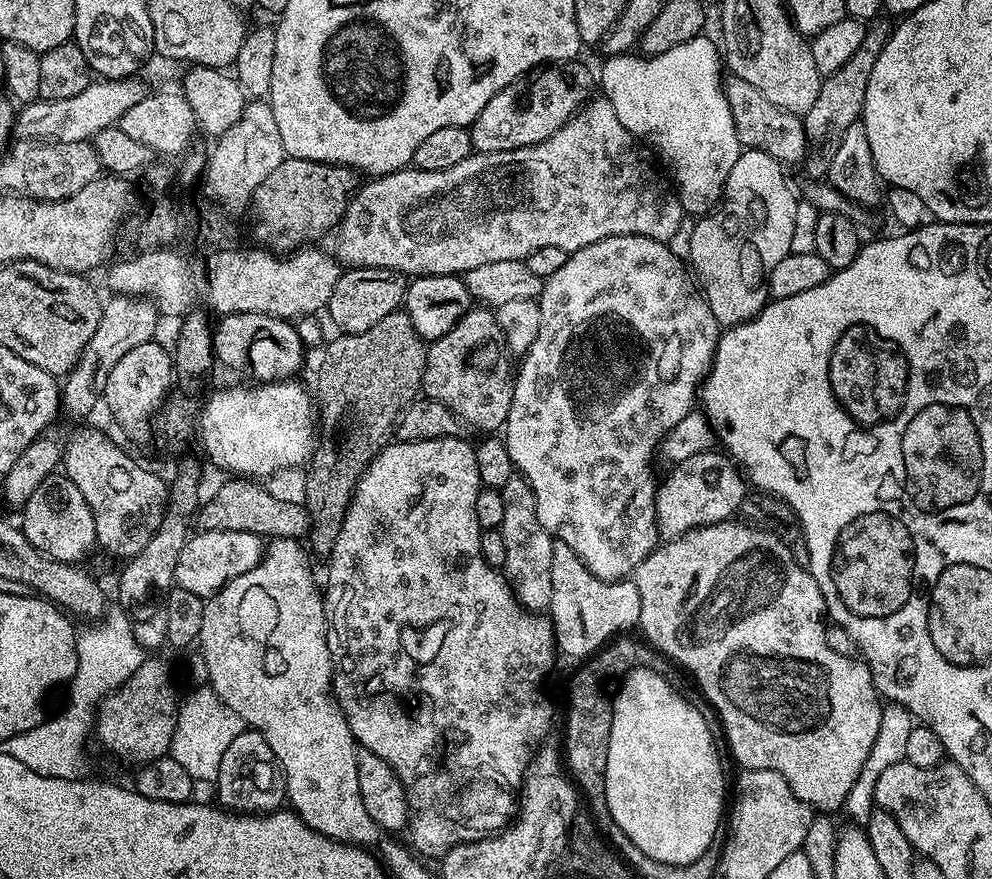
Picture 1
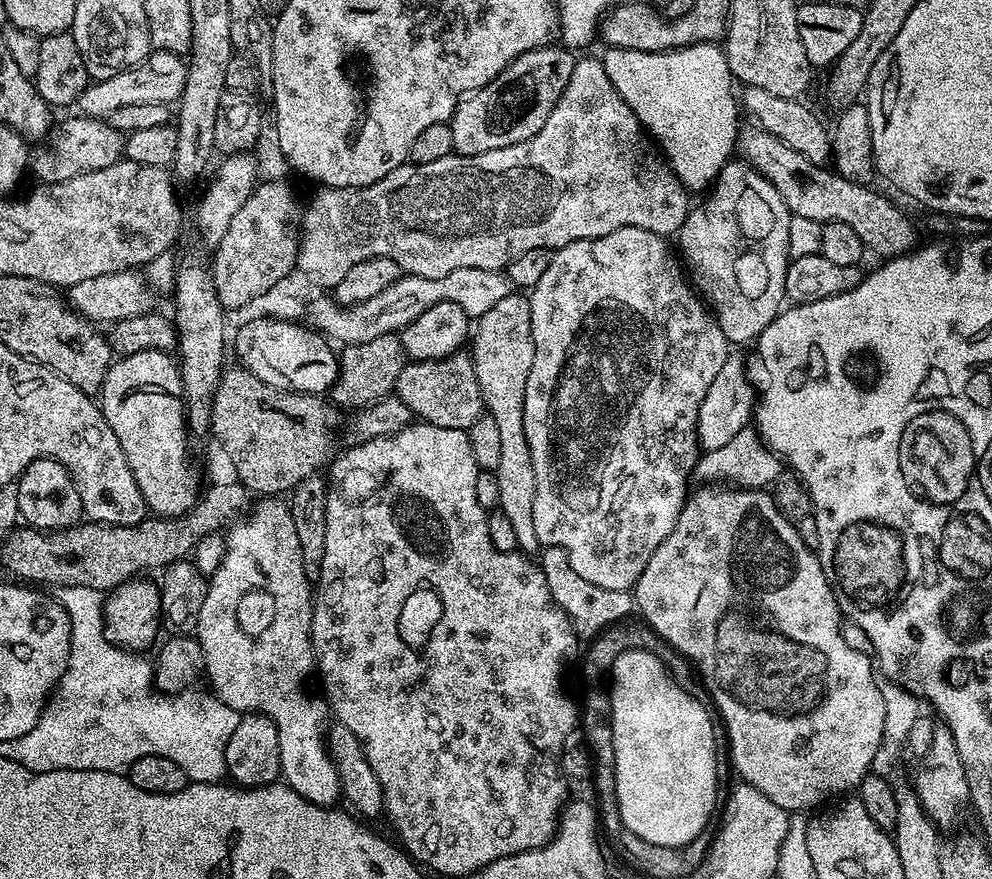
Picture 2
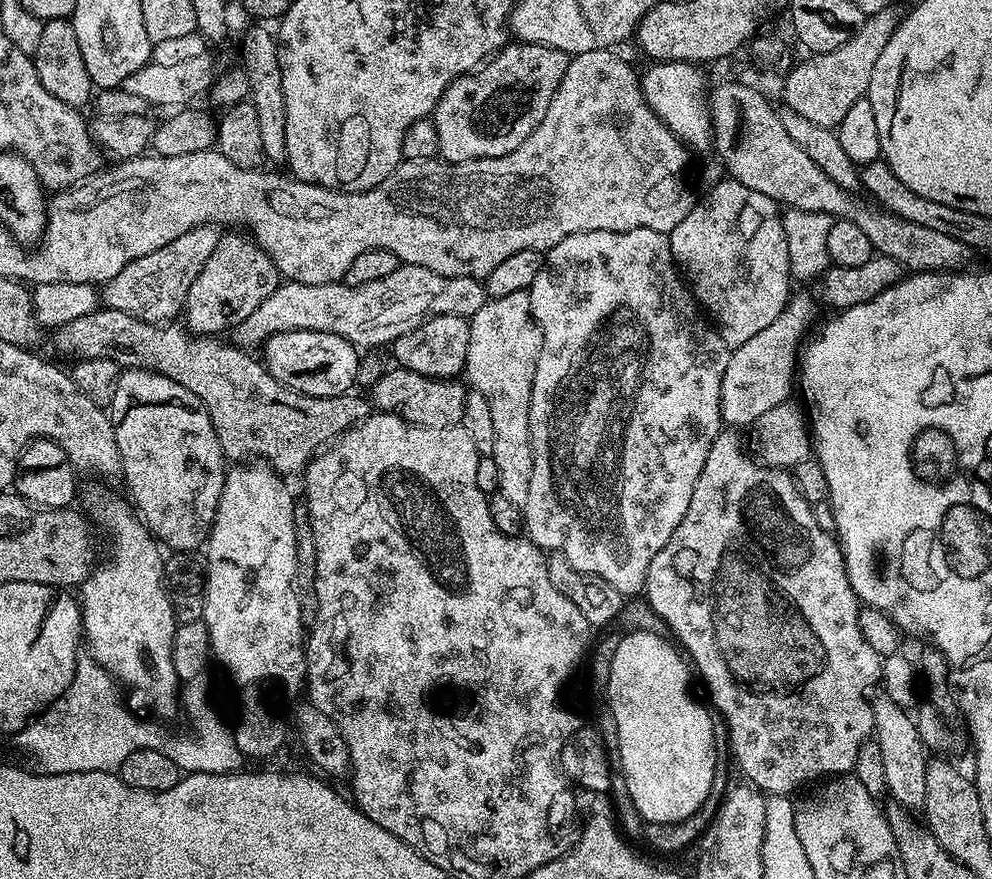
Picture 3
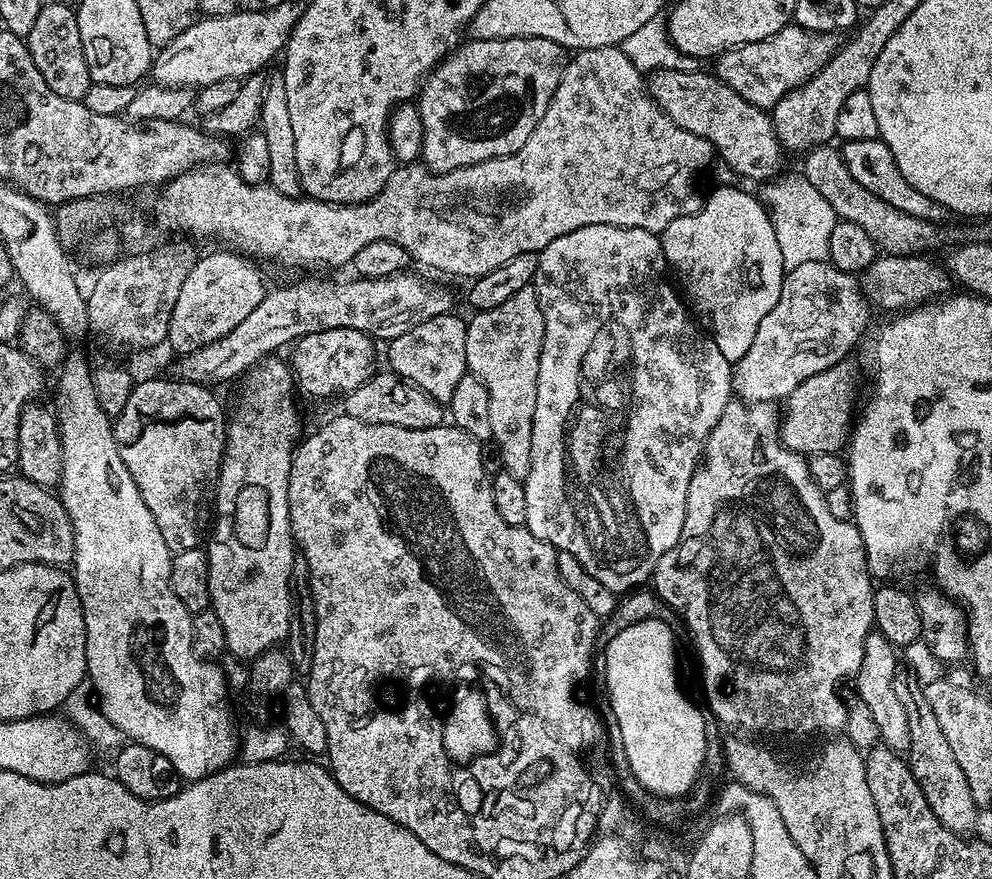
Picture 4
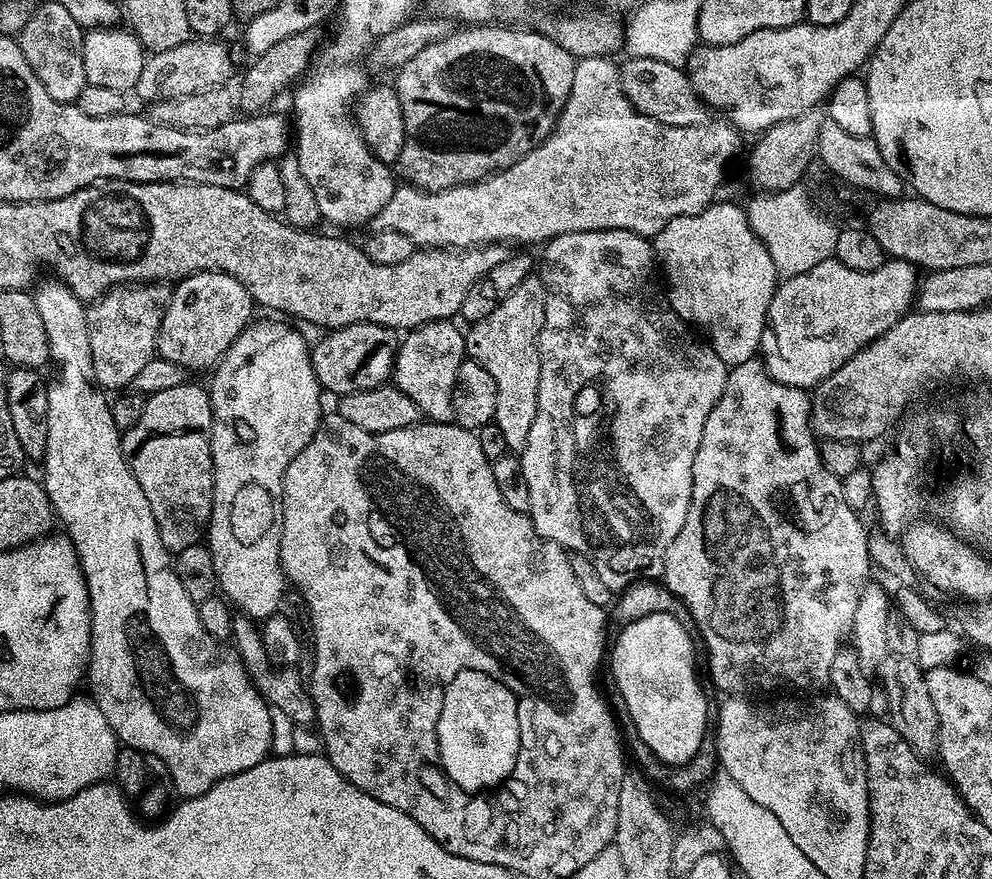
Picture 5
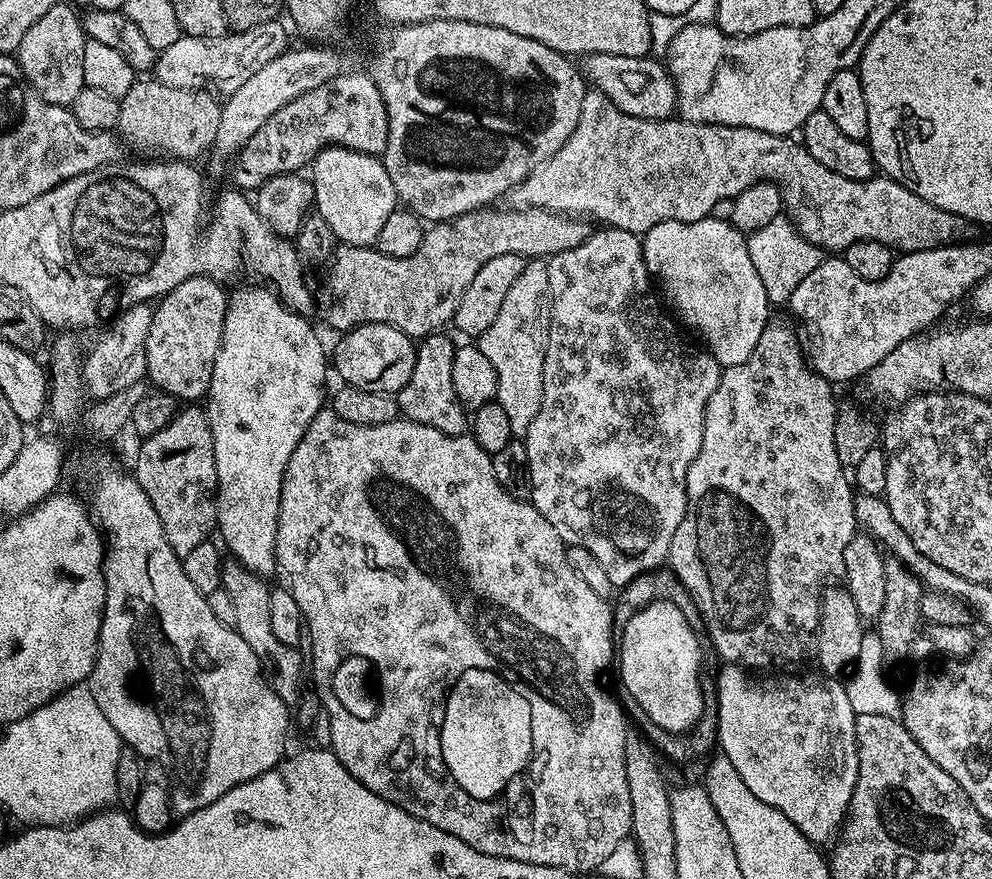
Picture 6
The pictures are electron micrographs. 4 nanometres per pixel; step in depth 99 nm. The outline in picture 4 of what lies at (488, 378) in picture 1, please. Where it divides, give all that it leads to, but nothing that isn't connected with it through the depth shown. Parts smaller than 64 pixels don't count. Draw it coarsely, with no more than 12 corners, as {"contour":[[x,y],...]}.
{"contour":[[395,372],[343,397],[343,415],[378,426],[439,428],[445,405]]}

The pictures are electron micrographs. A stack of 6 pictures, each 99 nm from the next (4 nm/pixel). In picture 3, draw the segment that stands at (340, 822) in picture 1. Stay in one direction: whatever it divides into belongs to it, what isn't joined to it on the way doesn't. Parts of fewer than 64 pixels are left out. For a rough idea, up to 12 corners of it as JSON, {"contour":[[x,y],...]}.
{"contour":[[227,473],[204,625],[240,686],[305,679],[285,477]]}

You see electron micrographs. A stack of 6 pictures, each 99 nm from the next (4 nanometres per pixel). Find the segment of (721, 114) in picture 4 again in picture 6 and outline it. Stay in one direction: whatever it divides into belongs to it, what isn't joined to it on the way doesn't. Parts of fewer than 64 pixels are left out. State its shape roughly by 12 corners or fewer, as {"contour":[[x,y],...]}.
{"contour":[[589,52],[587,83],[643,120],[676,112],[676,87],[651,55]]}

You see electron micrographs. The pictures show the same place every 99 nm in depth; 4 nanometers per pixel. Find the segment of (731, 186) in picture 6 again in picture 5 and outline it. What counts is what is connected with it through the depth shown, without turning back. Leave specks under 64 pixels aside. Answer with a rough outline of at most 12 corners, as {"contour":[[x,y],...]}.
{"contour":[[576,61],[508,168],[397,186],[371,220],[424,248],[655,238],[713,203],[731,123],[666,126],[617,61]]}

